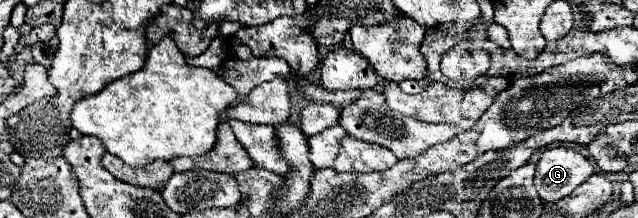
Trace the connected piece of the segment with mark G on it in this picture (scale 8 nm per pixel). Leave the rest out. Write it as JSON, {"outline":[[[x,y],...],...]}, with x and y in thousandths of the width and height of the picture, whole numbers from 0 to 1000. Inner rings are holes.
{"outline":[[[867,674],[857,683],[839,784],[839,867],[848,922],[876,922],[898,885],[914,830],[929,803],[929,757],[904,683]]]}

